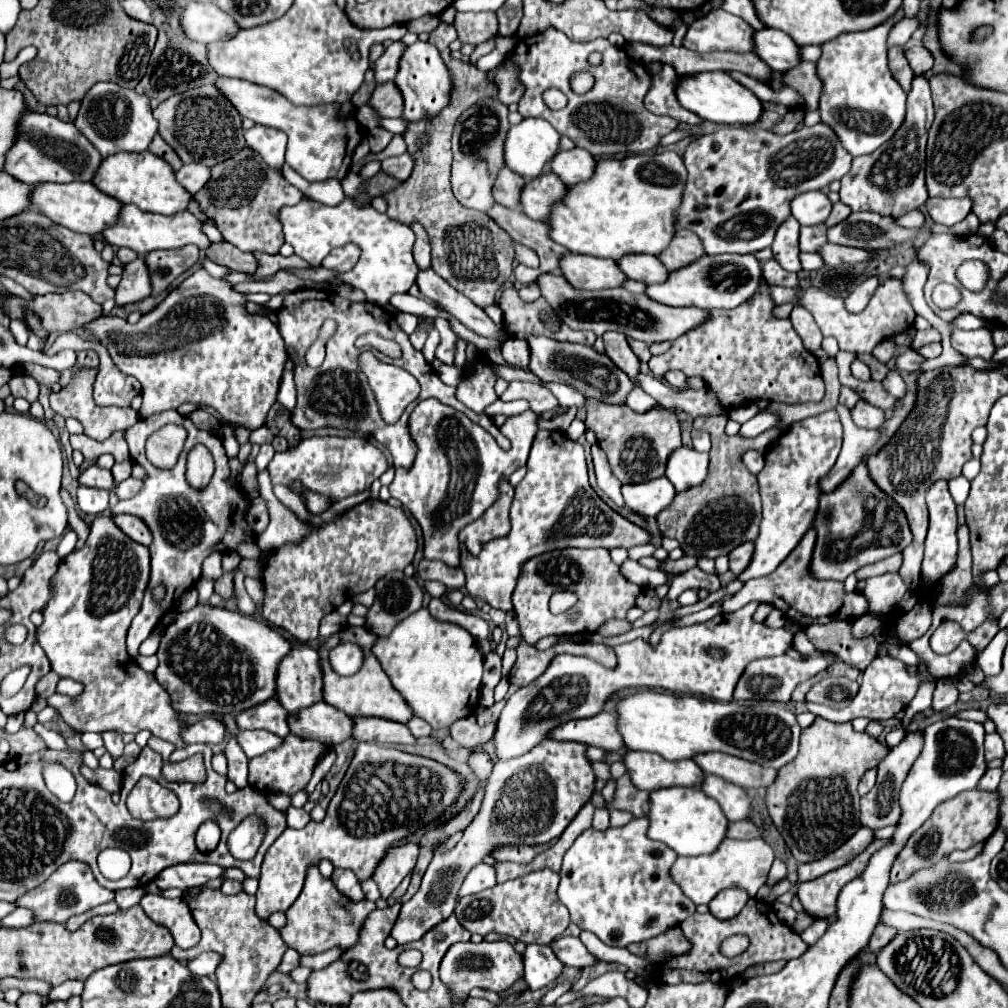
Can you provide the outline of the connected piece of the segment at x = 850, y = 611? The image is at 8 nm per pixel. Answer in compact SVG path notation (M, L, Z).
M809 530L809 534L805 534L805 538L801 538L801 542L797 544L797 550L793 550L785 558L785 562L781 562L781 566L777 566L777 570L769 574L769 578L753 578L745 582L735 596L723 600L721 604L723 612L735 612L743 608L747 602L757 600L757 602L771 604L773 608L779 608L787 618L797 620L801 628L807 628L815 622L827 624L833 620L853 620L863 616L867 612L867 600L863 594L859 592L845 594L841 582L817 582L809 574L807 566L813 554L813 546L815 546L815 530Z

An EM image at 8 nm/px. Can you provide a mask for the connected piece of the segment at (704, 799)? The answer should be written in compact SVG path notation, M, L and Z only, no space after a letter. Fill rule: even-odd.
M665 788L649 792L649 810L645 814L649 818L647 836L667 844L679 856L701 856L717 850L727 832L727 818L713 802L713 798L705 796L699 788Z

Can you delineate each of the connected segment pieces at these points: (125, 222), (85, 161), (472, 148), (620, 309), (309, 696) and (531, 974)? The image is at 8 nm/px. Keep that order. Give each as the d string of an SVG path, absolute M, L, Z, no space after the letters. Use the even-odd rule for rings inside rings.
M121 206L119 210L119 218L113 226L105 228L103 238L107 244L111 246L125 246L135 250L137 254L149 254L149 250L171 250L171 248L183 248L187 244L195 244L197 248L205 250L211 242L209 238L201 232L201 222L197 222L197 218L193 214L189 214L187 210L183 210L181 214L149 214L149 212L141 212L137 210L137 206Z
M25 110L17 128L17 142L5 154L5 172L25 184L41 182L89 182L101 164L101 154L95 146L75 128L73 122L63 122L57 116Z
M481 98L481 102L469 106L465 114L457 120L457 126L453 130L453 170L451 170L451 188L455 198L473 210L485 212L493 206L491 186L495 182L495 176L499 168L505 166L503 162L503 144L509 130L507 120L507 106L499 102L499 98Z
M541 274L537 278L537 284L541 288L543 298L553 306L557 316L573 330L591 330L597 336L603 336L605 332L621 332L625 336L631 336L635 340L643 340L647 344L669 340L673 342L681 334L693 330L695 326L703 324L709 314L701 308L671 308L663 306L659 302L649 300L645 294L631 294L625 288L613 288L613 290L601 290L601 292L589 292L573 288L563 276L555 274Z
M297 642L277 668L275 698L287 712L299 712L321 698L321 668L313 648Z
M539 944L525 948L523 966L525 966L523 978L527 980L531 990L539 990L547 986L563 970L563 964L555 958L553 950L549 946L539 946Z

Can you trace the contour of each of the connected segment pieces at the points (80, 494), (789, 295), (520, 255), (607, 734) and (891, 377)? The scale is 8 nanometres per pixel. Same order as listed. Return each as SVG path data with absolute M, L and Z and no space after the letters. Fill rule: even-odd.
M79 486L77 490L77 506L85 514L101 514L109 508L109 492L107 490L97 490L89 486Z
M771 288L771 296L775 300L775 304L785 304L785 302L791 302L795 300L795 294L797 294L797 288Z
M515 244L515 256L517 256L517 262L521 262L521 264L525 264L529 268L537 268L537 264L539 264L537 254L533 250L529 250L529 248L519 246L519 244Z
M599 712L597 716L591 716L591 718L565 722L557 726L557 730L553 730L553 736L549 738L573 740L573 742L581 742L585 746L597 746L609 752L625 750L623 738L617 732L617 718L609 712Z
M891 370L891 372L885 376L883 386L885 386L885 390L887 390L889 394L893 394L895 398L901 398L901 396L905 394L905 382L903 382L903 378L899 376L897 370Z

